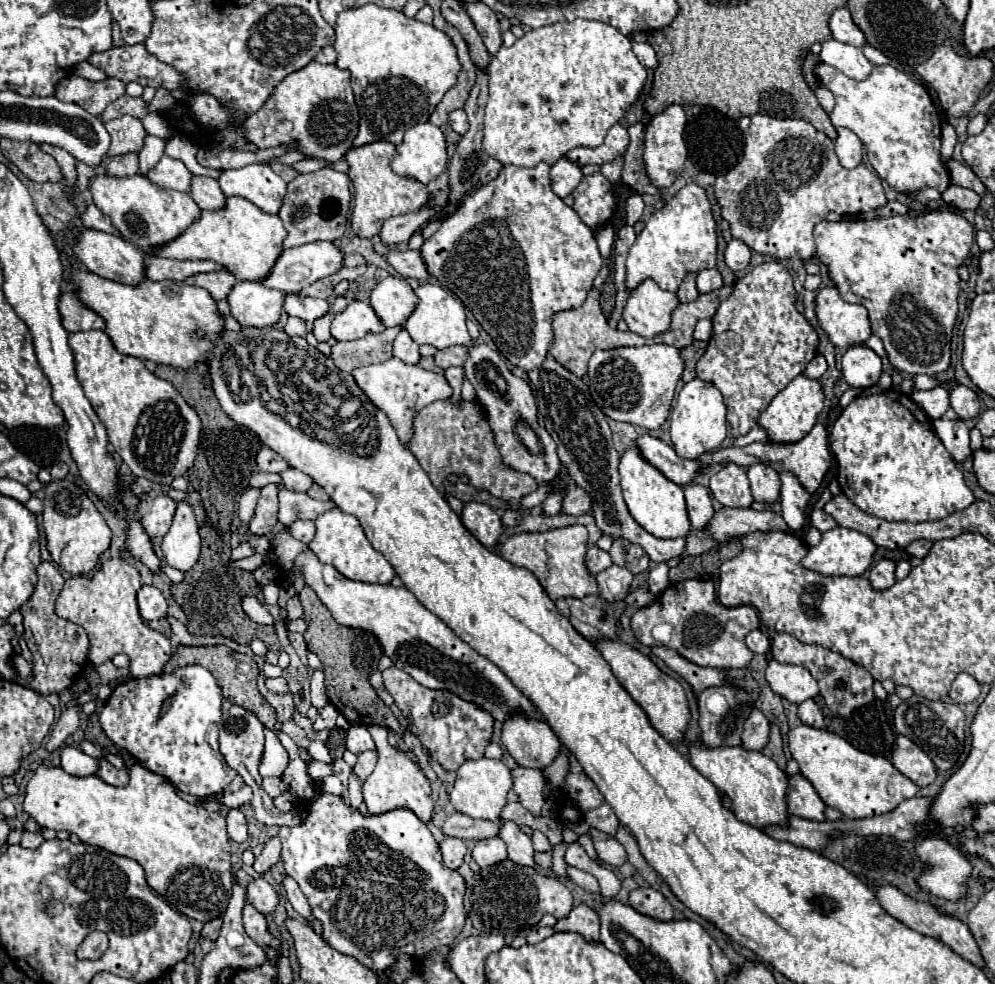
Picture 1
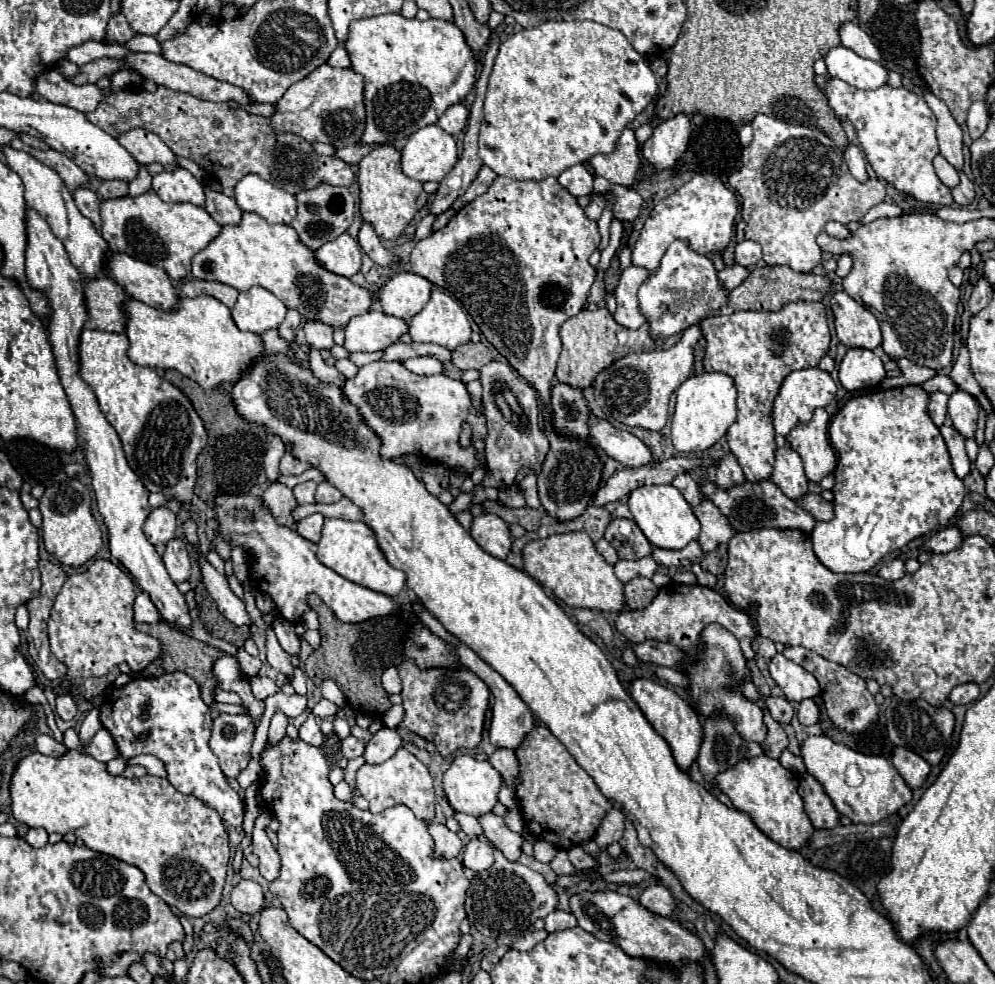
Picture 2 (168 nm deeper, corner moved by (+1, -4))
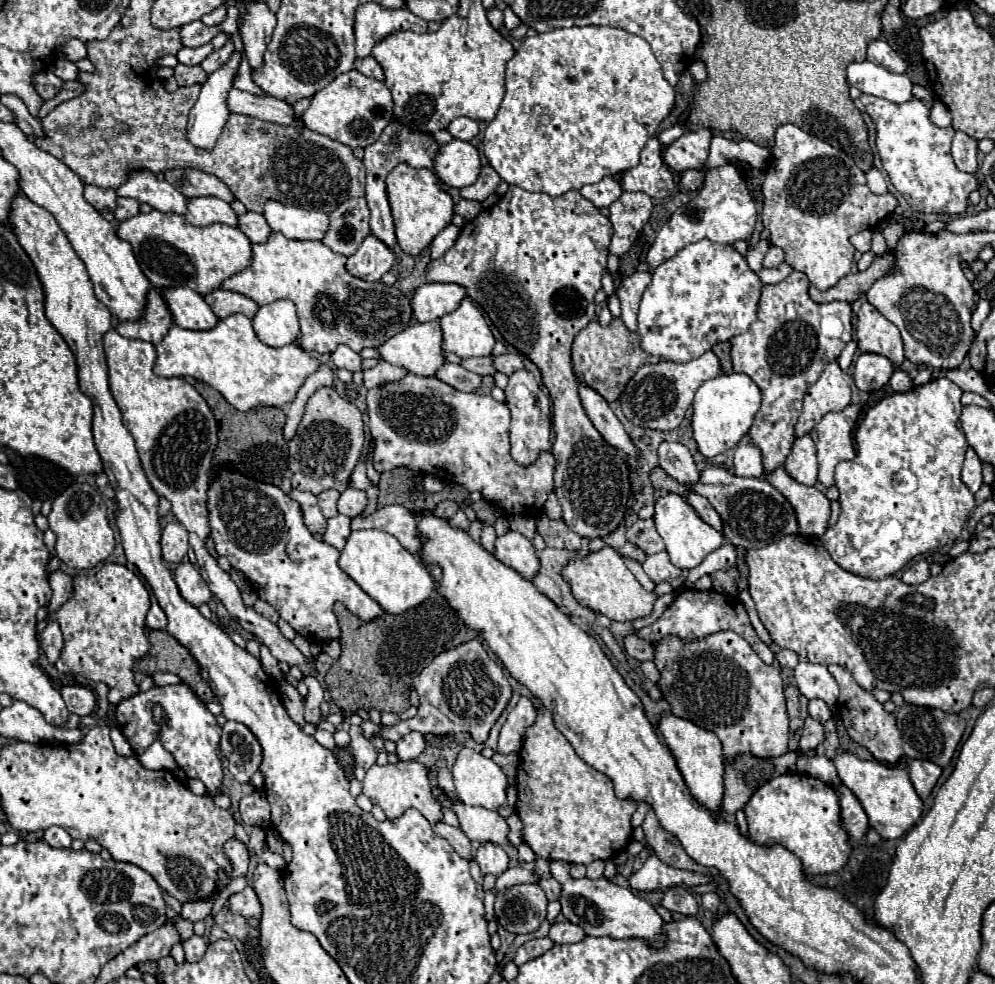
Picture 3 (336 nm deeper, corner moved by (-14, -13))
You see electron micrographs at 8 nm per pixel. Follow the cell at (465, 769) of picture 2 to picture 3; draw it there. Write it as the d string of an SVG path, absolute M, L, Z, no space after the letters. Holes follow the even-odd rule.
M462 747L454 767L454 787L462 803L496 811L506 805L508 779L504 771L474 749Z

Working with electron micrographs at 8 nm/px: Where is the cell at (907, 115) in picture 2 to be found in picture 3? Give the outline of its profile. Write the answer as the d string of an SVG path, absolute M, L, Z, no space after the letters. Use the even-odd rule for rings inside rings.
M862 93L854 101L860 113L870 115L876 125L876 147L882 159L882 165L896 187L898 193L908 201L908 205L922 213L946 213L960 215L968 207L968 195L978 187L978 181L970 173L956 169L950 143L954 137L952 127L936 127L930 121L930 107L920 99L910 99L906 103L890 103L880 97Z

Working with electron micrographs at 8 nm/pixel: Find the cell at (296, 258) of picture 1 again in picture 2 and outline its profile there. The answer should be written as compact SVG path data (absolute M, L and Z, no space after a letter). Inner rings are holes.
M343 232L337 240L327 242L315 252L319 264L335 274L351 278L361 270L361 258L363 252L355 238L351 238L349 232Z

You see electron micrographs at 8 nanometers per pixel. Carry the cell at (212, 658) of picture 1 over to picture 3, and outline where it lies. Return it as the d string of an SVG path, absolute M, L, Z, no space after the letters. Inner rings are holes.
M146 629L146 635L148 635L148 639L152 643L150 657L144 657L144 659L136 661L134 671L146 673L146 675L154 675L154 673L174 673L184 683L188 683L204 703L210 703L214 699L214 693L208 687L208 683L202 679L200 665L192 657L192 653L184 645L180 645L166 631Z

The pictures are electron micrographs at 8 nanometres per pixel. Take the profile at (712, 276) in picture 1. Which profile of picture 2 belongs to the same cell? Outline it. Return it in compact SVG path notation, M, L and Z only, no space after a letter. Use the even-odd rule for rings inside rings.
M733 264L733 266L727 266L725 270L719 272L719 280L723 286L727 286L729 290L741 286L745 282L745 278L749 276L749 270L745 266L739 266L739 264Z

